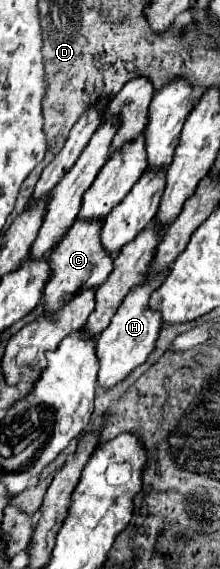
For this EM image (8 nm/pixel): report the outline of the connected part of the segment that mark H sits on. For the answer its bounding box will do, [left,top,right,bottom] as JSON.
[96,274,166,390]

